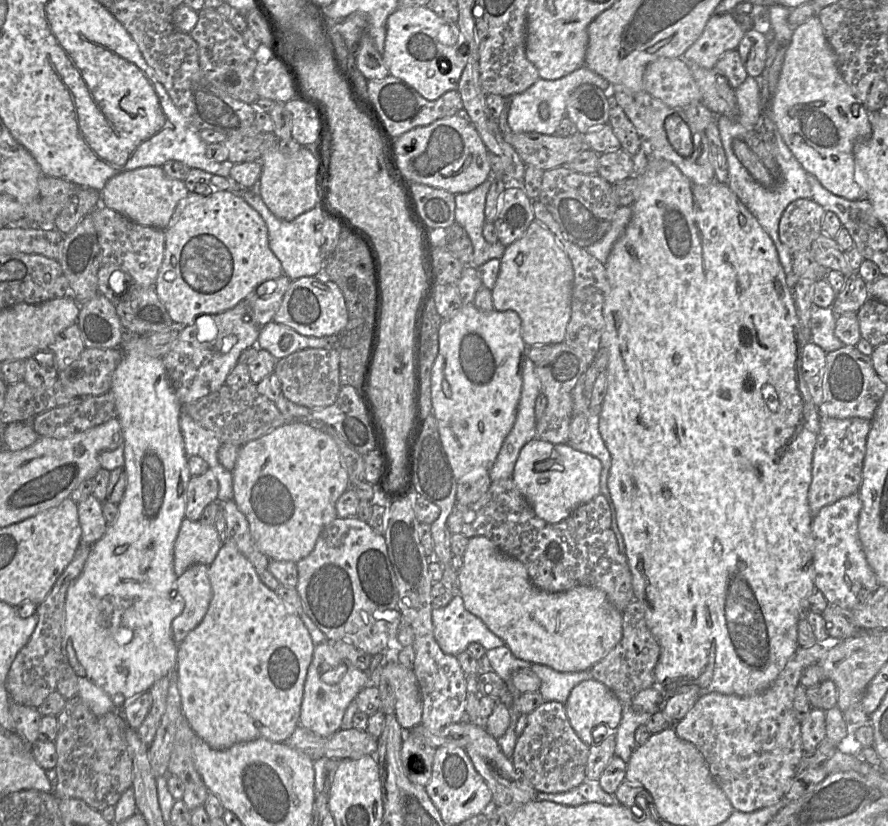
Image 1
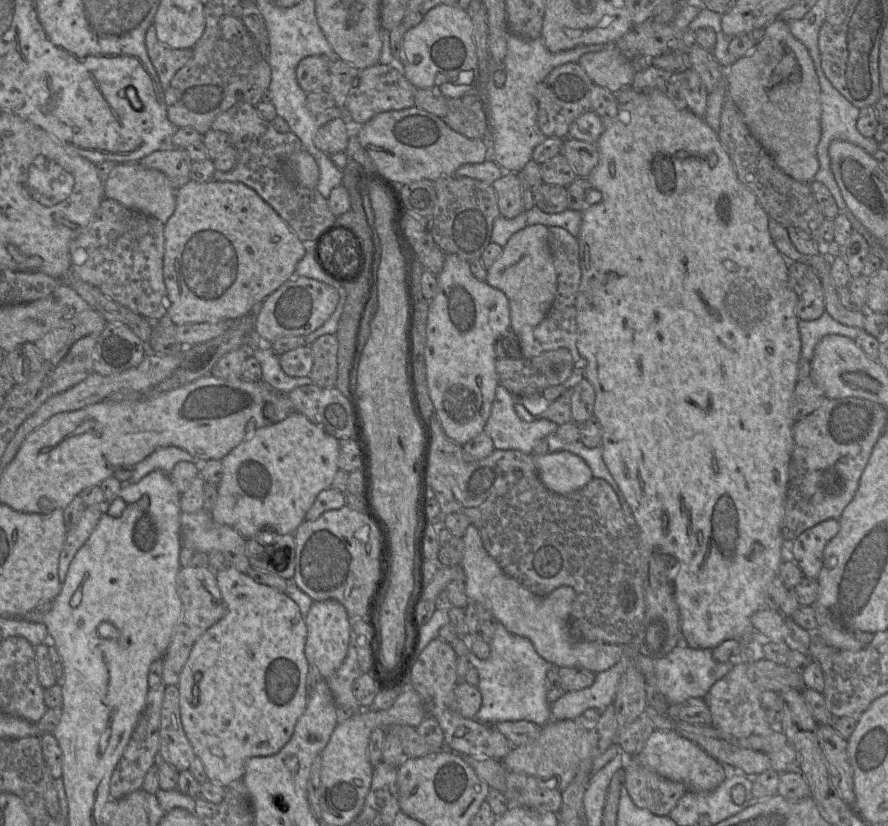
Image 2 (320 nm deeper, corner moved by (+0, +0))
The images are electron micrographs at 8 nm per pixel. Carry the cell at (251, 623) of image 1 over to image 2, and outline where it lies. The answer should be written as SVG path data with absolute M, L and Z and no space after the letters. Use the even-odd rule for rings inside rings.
M230 565L214 572L226 613L197 639L177 686L182 727L195 755L202 761L209 781L228 787L241 781L247 759L279 752L305 712L307 626L299 606L285 592L260 584Z

